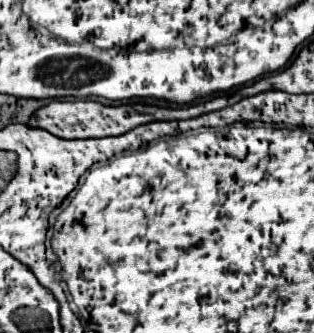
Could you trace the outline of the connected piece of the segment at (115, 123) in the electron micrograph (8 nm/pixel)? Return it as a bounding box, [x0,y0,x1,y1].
[28,100,212,140]

